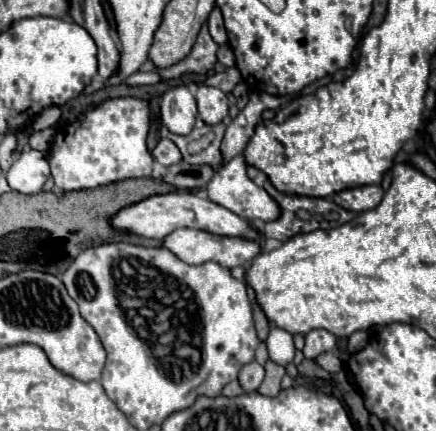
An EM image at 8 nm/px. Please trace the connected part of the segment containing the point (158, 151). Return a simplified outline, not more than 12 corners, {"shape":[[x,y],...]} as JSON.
{"shape":[[159,139],[153,153],[163,165],[181,163],[181,153],[169,139]]}

